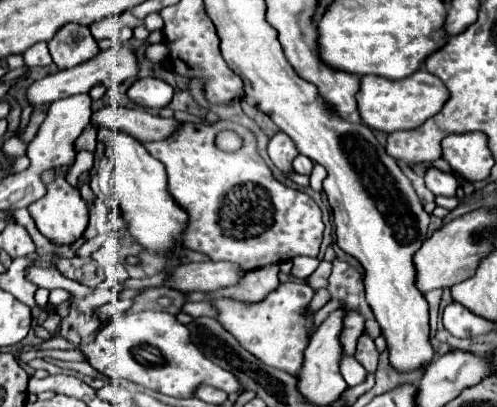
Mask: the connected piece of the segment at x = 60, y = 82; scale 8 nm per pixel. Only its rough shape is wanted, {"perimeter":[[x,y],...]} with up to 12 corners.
{"perimeter":[[122,43],[28,89],[32,105],[118,85],[138,73]]}

